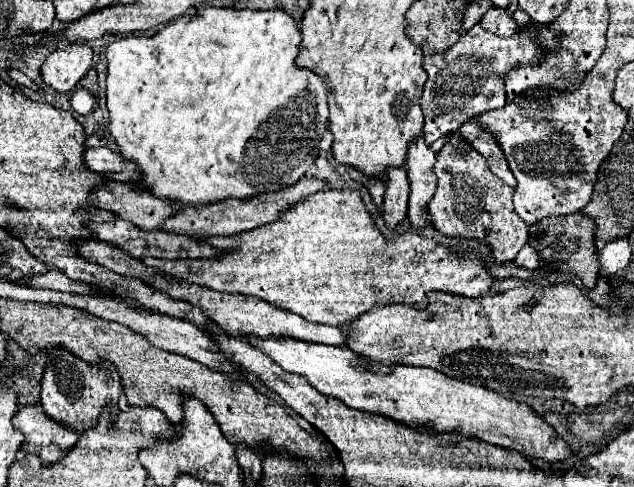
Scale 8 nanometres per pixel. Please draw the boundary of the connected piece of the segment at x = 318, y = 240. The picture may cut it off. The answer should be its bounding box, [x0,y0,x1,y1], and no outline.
[142,189,496,327]

